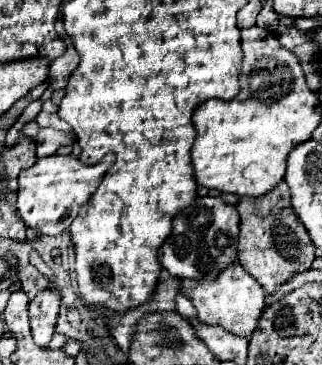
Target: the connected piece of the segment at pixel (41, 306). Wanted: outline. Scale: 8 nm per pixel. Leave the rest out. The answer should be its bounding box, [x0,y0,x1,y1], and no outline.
[29,289,61,347]

